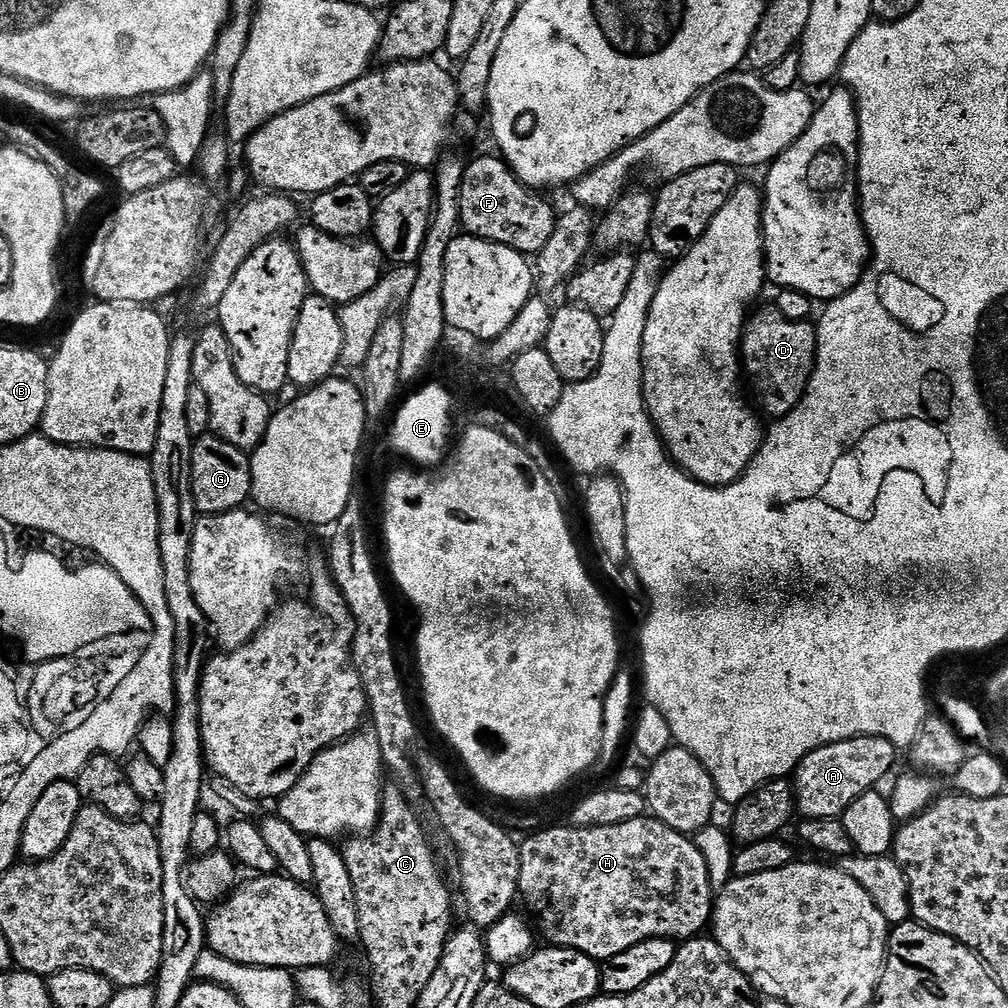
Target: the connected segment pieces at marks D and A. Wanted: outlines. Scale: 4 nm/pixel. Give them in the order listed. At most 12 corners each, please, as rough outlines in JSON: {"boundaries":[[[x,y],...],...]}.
{"boundaries":[[[775,306],[751,313],[742,368],[783,418],[808,394],[816,328]],[[881,736],[826,744],[794,773],[799,815],[843,817],[891,774]]]}

